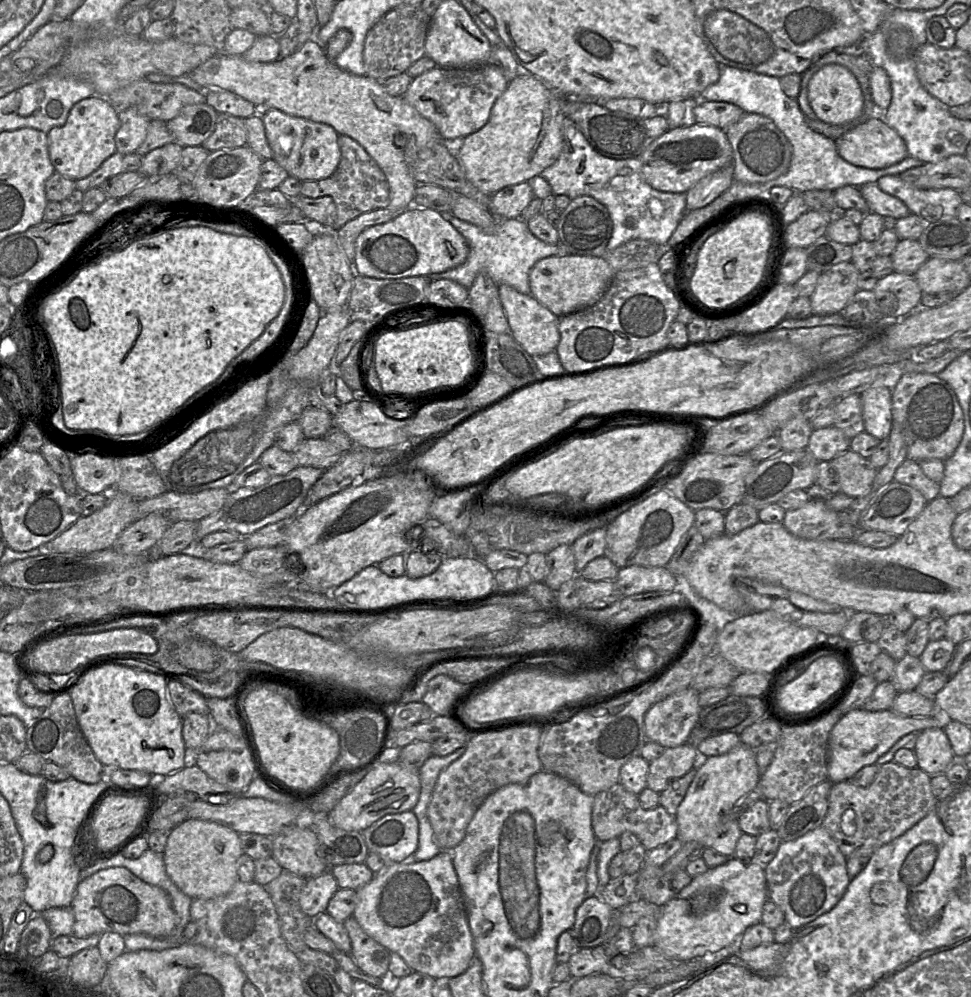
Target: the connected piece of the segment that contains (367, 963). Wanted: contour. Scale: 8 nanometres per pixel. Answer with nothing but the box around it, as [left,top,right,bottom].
[344,916,391,978]

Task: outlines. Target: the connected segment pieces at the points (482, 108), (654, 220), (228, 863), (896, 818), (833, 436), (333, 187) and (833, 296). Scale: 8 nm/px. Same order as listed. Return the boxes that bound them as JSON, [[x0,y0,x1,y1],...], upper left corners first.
[[405,62,508,141],[540,118,686,250],[163,819,243,898],[822,761,939,858],[807,426,850,461],[301,135,390,230],[809,261,859,314]]

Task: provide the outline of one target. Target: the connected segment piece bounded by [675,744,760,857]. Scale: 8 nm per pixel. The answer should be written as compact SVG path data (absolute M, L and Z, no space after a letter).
M740 744L729 752L707 757L692 780L676 812L677 838L682 843L697 841L704 848L734 857L736 844L743 833L737 818L729 818L729 811L742 797L756 789L760 778L755 749Z

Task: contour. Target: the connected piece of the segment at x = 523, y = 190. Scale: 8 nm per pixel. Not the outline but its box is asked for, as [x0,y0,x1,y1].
[489,181,533,219]

